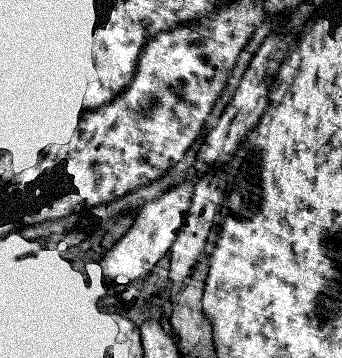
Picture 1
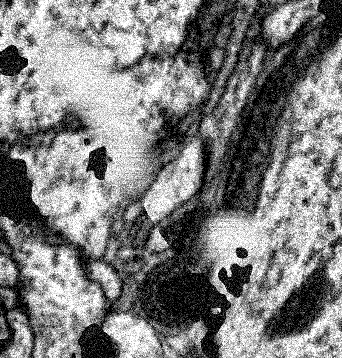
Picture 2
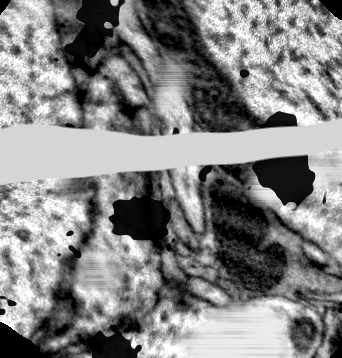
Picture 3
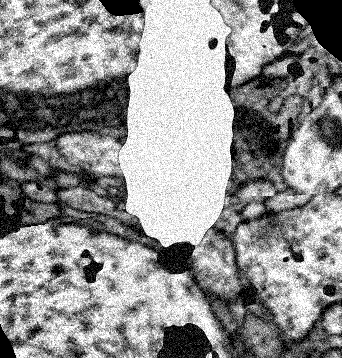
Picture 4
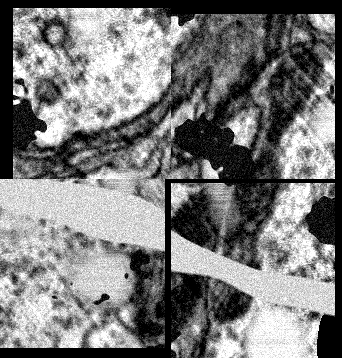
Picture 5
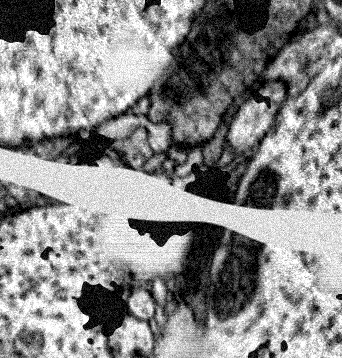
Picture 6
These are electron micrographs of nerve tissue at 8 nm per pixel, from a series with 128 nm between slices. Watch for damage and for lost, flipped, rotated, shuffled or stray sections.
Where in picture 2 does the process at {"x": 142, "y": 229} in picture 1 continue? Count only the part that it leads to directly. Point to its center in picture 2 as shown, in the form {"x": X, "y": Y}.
{"x": 179, "y": 181}

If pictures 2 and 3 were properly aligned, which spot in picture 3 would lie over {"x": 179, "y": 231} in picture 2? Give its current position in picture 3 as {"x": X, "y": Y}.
{"x": 232, "y": 229}

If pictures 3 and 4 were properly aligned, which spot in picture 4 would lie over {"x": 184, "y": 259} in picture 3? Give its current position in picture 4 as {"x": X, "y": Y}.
{"x": 246, "y": 206}

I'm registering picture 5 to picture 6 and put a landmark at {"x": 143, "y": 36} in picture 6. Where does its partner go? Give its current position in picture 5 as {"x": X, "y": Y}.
{"x": 163, "y": 35}

